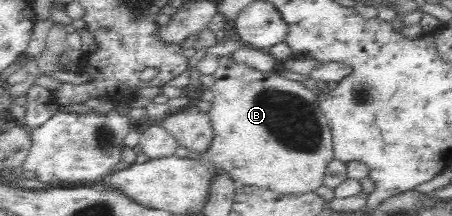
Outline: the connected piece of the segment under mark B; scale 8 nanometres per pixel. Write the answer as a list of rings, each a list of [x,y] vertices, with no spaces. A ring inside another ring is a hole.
[[[230,55],[218,59],[212,87],[214,99],[208,113],[214,137],[205,156],[220,168],[222,174],[233,180],[235,188],[257,187],[275,195],[315,193],[323,186],[325,170],[334,159],[332,132],[319,105],[321,97],[301,82],[284,78],[280,71],[266,74]]]

